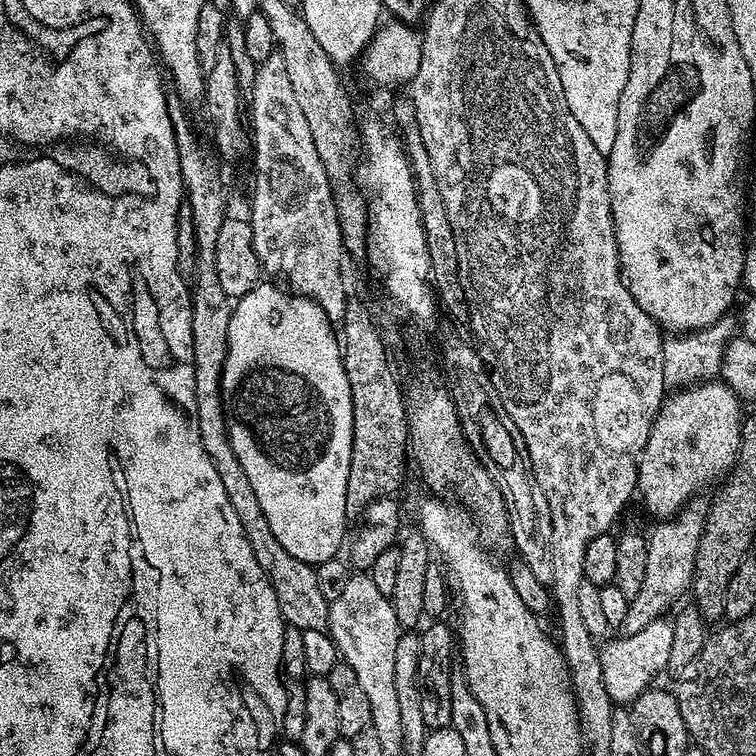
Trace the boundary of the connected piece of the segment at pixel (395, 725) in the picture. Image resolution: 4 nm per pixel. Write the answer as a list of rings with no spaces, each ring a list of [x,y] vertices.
[[[349,575],[329,603],[326,631],[336,644],[343,663],[354,670],[358,686],[362,686],[362,694],[366,694],[366,702],[370,702],[370,726],[382,741],[385,753],[398,751],[404,735],[402,714],[398,714],[398,694],[394,690],[394,653],[398,651],[402,629],[390,597],[374,586],[371,575]]]

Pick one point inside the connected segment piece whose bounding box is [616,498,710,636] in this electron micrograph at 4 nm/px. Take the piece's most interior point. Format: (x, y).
(672, 545)

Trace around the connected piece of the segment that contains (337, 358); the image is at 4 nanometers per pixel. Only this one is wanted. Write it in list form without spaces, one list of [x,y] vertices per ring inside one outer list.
[[[261,282],[257,284],[254,290],[250,290],[245,296],[241,296],[235,301],[232,317],[230,318],[230,324],[228,326],[228,349],[226,350],[224,373],[220,375],[220,395],[224,397],[224,410],[228,422],[228,437],[230,438],[230,446],[234,450],[234,458],[238,458],[242,470],[246,472],[246,478],[254,490],[254,498],[258,498],[258,506],[262,506],[262,514],[266,514],[266,522],[270,522],[270,530],[274,530],[274,538],[278,538],[278,542],[282,542],[282,550],[294,554],[294,558],[298,558],[307,564],[317,566],[326,562],[328,559],[336,558],[340,552],[338,551],[339,548],[342,547],[343,549],[346,544],[346,534],[344,536],[344,531],[348,528],[348,515],[350,515],[350,509],[346,502],[346,482],[350,478],[350,454],[352,453],[352,439],[354,438],[354,402],[350,396],[350,382],[346,378],[346,370],[344,369],[342,344],[338,339],[337,329],[336,332],[332,329],[335,328],[333,321],[329,320],[327,314],[322,310],[322,306],[318,306],[314,301],[308,300],[305,296],[289,294],[283,287],[280,288],[275,288],[274,285],[267,284],[267,282]]]

